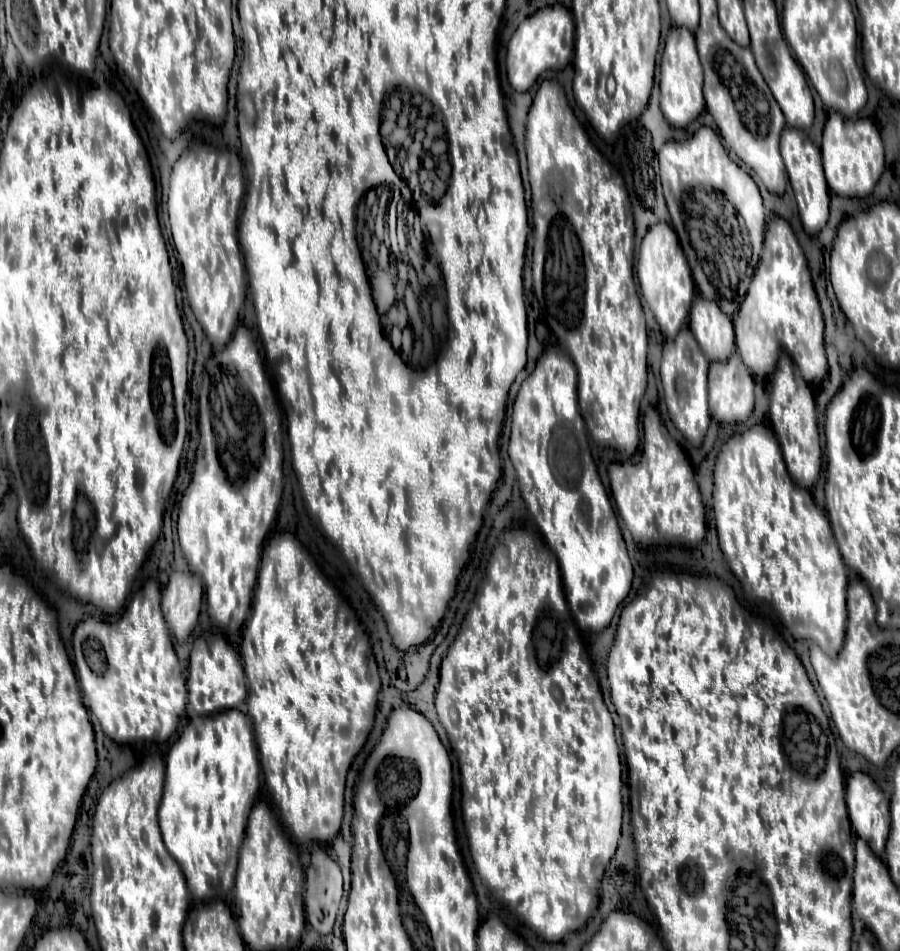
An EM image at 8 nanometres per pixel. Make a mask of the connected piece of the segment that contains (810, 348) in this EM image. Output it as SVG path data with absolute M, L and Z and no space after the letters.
M772 216L766 226L760 266L756 268L740 312L734 316L734 328L736 348L756 378L766 378L772 374L782 348L788 350L806 382L820 382L826 376L828 364L824 352L824 316L804 250L792 226L782 216Z

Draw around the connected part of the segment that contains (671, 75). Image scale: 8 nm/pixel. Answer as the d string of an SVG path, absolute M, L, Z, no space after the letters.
M674 26L666 38L666 48L660 64L660 108L664 118L676 128L686 128L704 110L702 66L694 34L686 26Z

